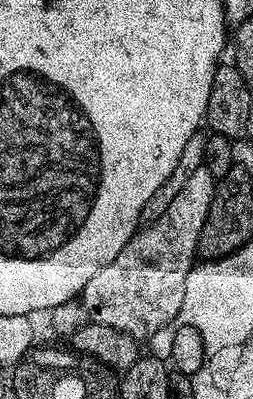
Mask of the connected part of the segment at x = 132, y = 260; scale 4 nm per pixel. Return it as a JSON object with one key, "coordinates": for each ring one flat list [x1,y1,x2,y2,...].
{"coordinates":[[203,167,194,170,194,174,186,178,186,186,178,190,164,213,144,226,148,228,141,227,118,258,102,266,102,270,86,282,82,301,91,323,110,326,137,342,143,342,179,317,186,276,197,259,199,234,215,189,216,180,211,174]]}

